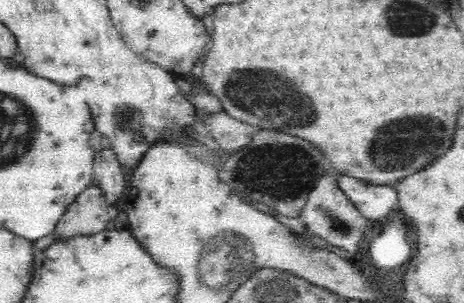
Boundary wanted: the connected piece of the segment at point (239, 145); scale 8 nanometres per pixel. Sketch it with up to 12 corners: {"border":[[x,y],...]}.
{"border":[[226,111],[202,120],[230,156],[250,144],[258,128]]}

